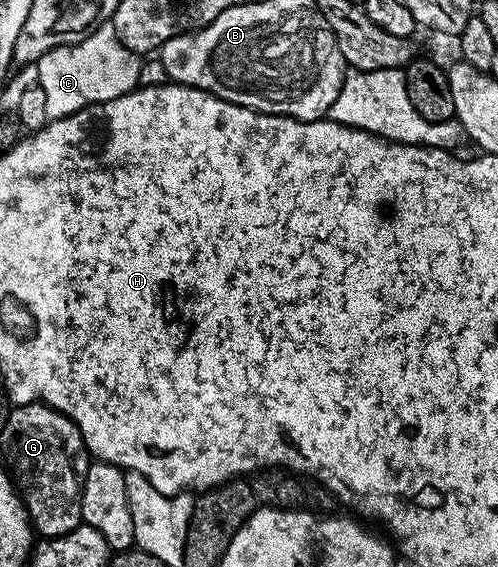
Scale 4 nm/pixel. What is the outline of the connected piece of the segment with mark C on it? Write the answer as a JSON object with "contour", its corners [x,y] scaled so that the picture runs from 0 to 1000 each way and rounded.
{"contour":[[[219,34],[201,39],[187,56],[173,60],[145,81],[118,81],[100,86],[70,113],[74,145],[90,160],[92,203],[100,212],[137,206],[173,185],[215,180],[219,175],[239,173],[247,166],[263,164],[279,148],[283,132],[281,99],[263,93],[241,78],[233,62],[233,49]]]}

